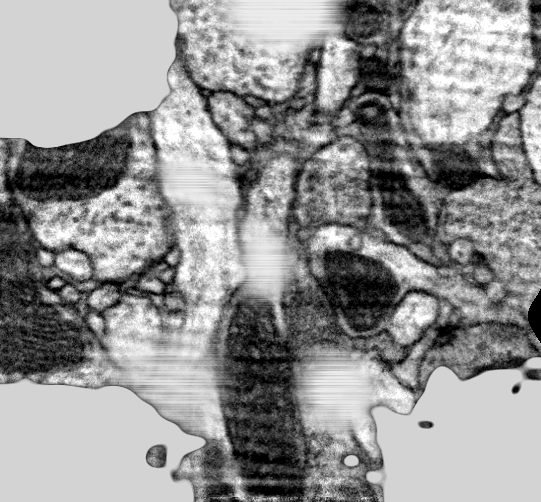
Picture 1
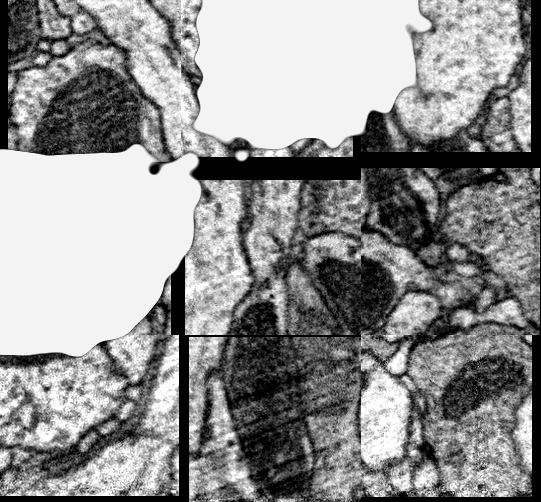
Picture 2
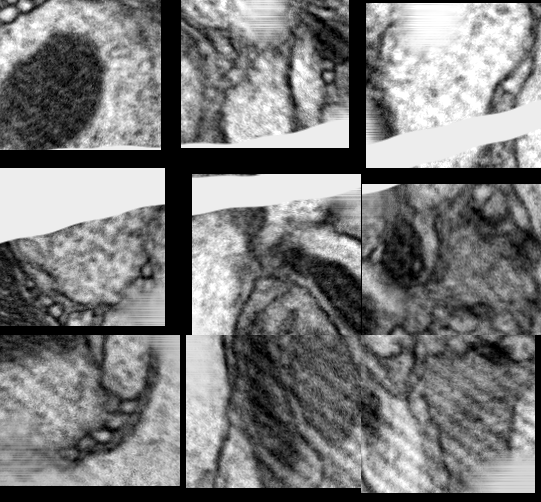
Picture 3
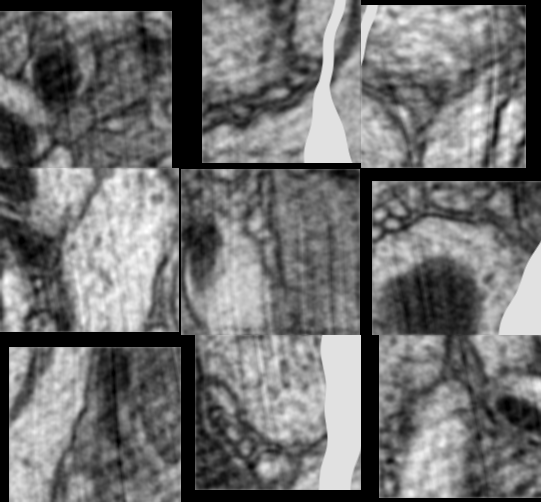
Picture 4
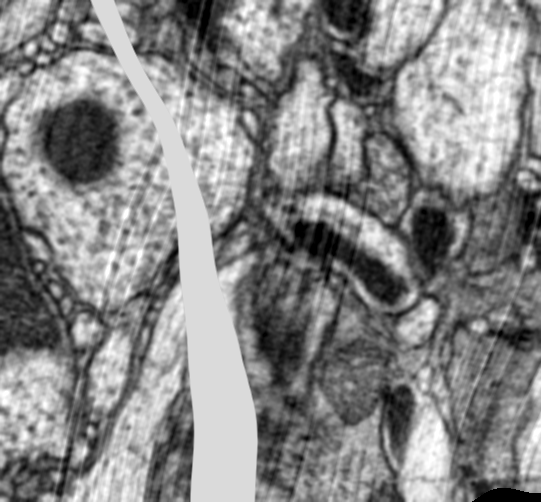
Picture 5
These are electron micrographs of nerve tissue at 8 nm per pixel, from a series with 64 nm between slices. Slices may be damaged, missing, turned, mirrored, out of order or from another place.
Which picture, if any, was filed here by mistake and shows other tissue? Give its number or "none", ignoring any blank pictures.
none

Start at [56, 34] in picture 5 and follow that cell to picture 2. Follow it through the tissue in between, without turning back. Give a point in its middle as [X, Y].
[64, 0]

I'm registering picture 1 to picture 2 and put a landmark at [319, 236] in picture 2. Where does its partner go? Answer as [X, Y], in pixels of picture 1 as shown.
[315, 224]

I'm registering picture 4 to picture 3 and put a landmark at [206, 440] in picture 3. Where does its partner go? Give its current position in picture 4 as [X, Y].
[50, 452]

